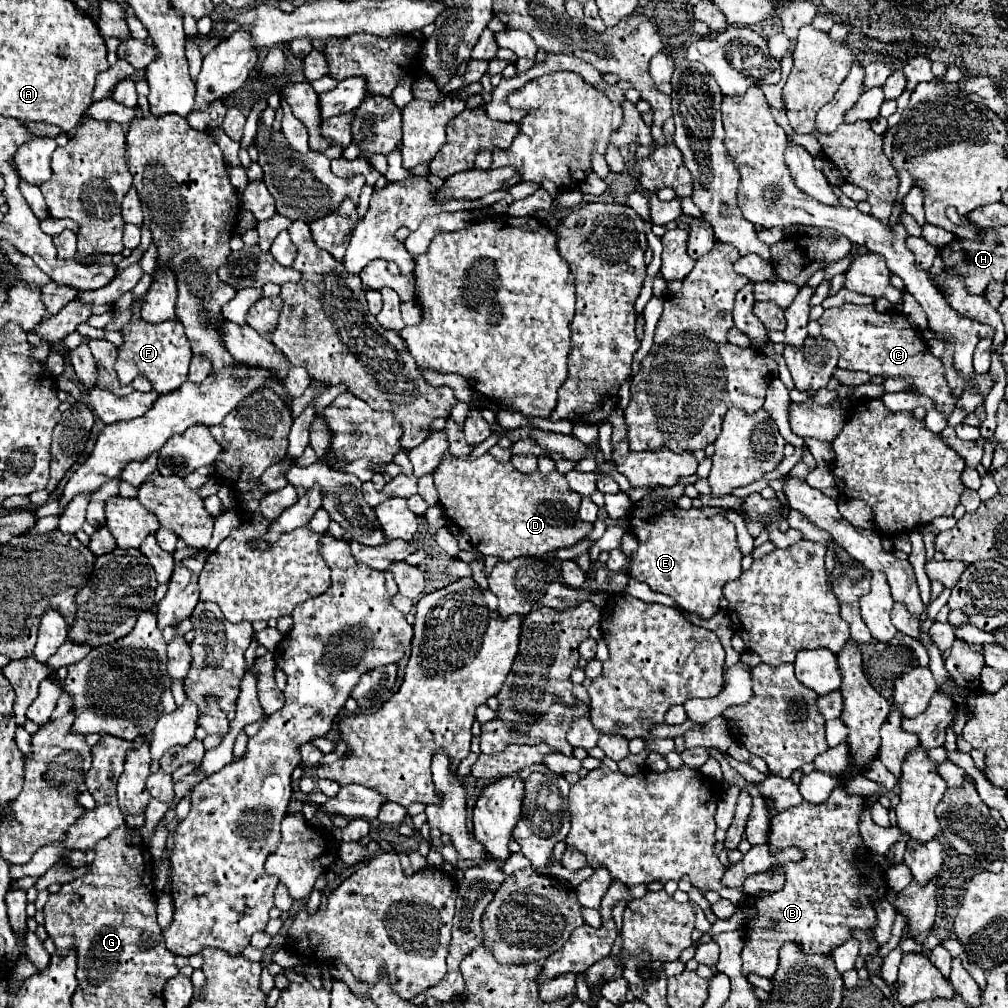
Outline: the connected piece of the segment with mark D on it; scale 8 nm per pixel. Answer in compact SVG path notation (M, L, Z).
M444 453L434 483L448 519L470 535L482 555L494 555L502 561L572 547L594 529L592 523L578 517L578 509L568 509L568 481L558 471L542 477L540 471L520 473L512 463L500 463L488 453L476 461Z

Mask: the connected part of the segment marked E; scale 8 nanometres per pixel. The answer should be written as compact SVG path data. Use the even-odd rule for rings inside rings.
M644 497L640 507L634 507L630 511L630 531L638 535L640 547L630 559L630 575L636 577L638 581L646 583L652 591L664 593L676 601L678 607L682 607L688 613L698 615L700 619L710 619L720 611L720 597L722 597L722 587L728 581L734 581L740 577L740 561L742 553L736 545L736 529L734 525L724 517L706 517L702 511L692 509L692 511L682 511L678 505L666 499L654 499L654 497Z

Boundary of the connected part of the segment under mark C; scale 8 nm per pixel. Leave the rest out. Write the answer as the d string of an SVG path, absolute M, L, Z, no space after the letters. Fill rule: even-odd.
M844 303L840 307L826 309L818 323L822 327L822 337L832 341L840 351L838 367L848 371L866 371L868 375L908 379L910 381L908 389L932 399L936 411L944 415L954 413L958 397L950 393L950 385L944 375L944 365L930 353L926 343L922 345L920 331L910 325L904 313L900 311L878 313L874 305Z

